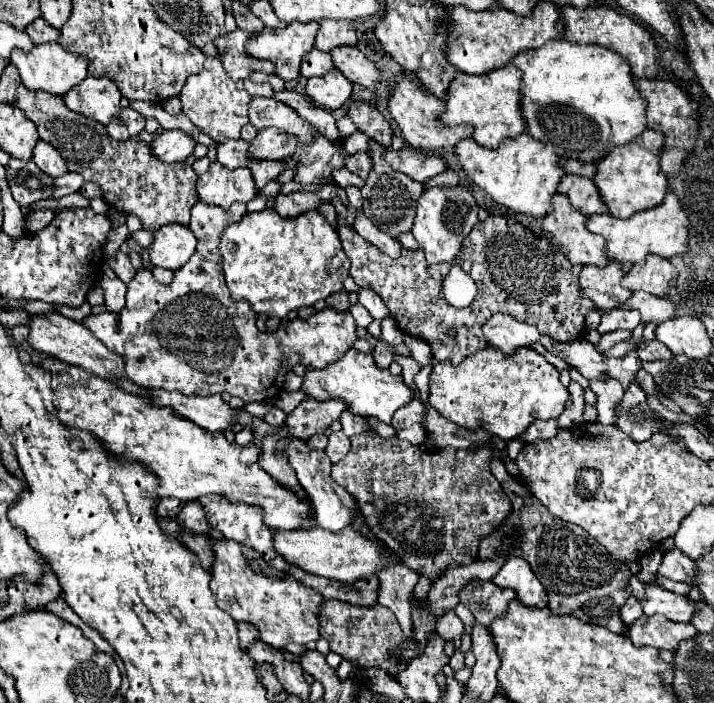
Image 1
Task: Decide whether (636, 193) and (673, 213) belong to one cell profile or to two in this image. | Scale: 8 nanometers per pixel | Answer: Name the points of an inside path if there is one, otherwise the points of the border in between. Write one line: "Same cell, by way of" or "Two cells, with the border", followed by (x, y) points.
Two cells, with the border (608, 213), (622, 219), (633, 217), (637, 212), (644, 212), (663, 204), (668, 191)

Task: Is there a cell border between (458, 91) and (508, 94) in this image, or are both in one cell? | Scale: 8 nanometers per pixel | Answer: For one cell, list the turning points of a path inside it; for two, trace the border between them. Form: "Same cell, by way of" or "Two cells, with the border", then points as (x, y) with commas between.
Same cell, by way of (492, 95)

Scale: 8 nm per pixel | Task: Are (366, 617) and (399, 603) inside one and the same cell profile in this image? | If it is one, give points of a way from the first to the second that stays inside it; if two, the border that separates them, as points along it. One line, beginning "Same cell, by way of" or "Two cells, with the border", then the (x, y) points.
Two cells, with the border (377, 604), (390, 608), (397, 617), (402, 631), (410, 637), (414, 634), (414, 626), (412, 625), (412, 607), (414, 605)

